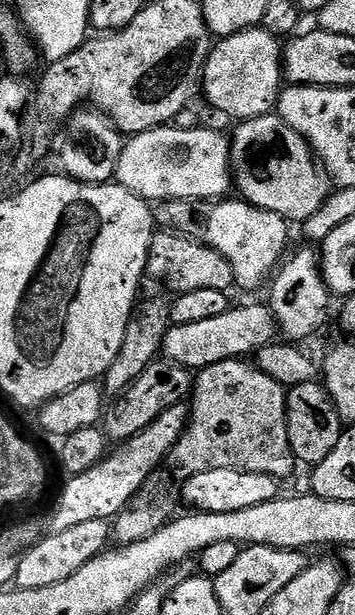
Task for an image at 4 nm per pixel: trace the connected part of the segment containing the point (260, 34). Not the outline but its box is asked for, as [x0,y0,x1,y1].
[203,25,283,121]

